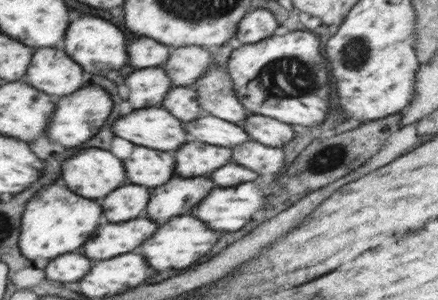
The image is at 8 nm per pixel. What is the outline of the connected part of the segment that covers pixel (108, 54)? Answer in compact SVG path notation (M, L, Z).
M81 16L71 24L71 36L67 30L63 49L91 74L105 76L109 70L121 70L127 62L127 40L123 32L115 24L95 16Z

